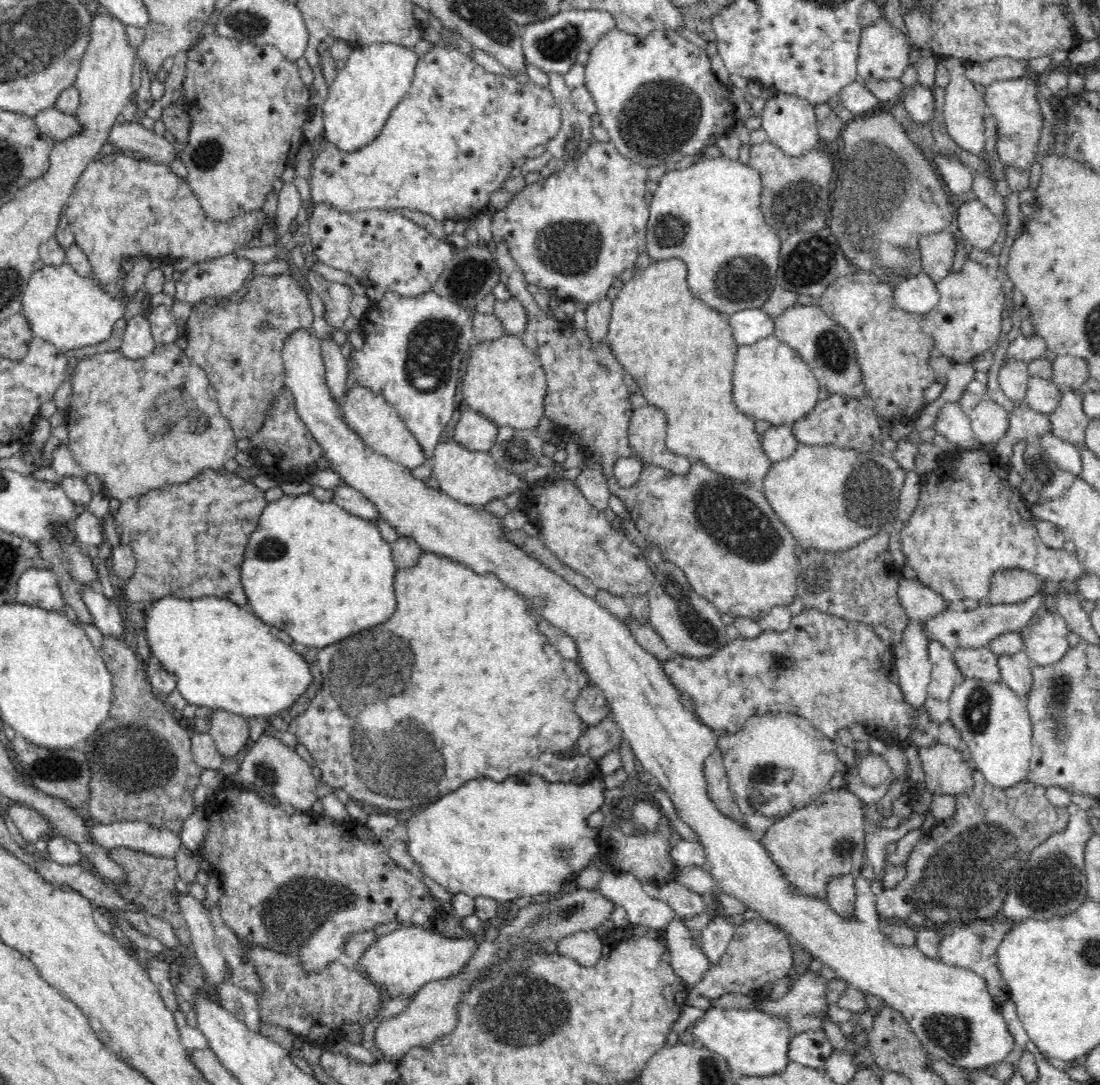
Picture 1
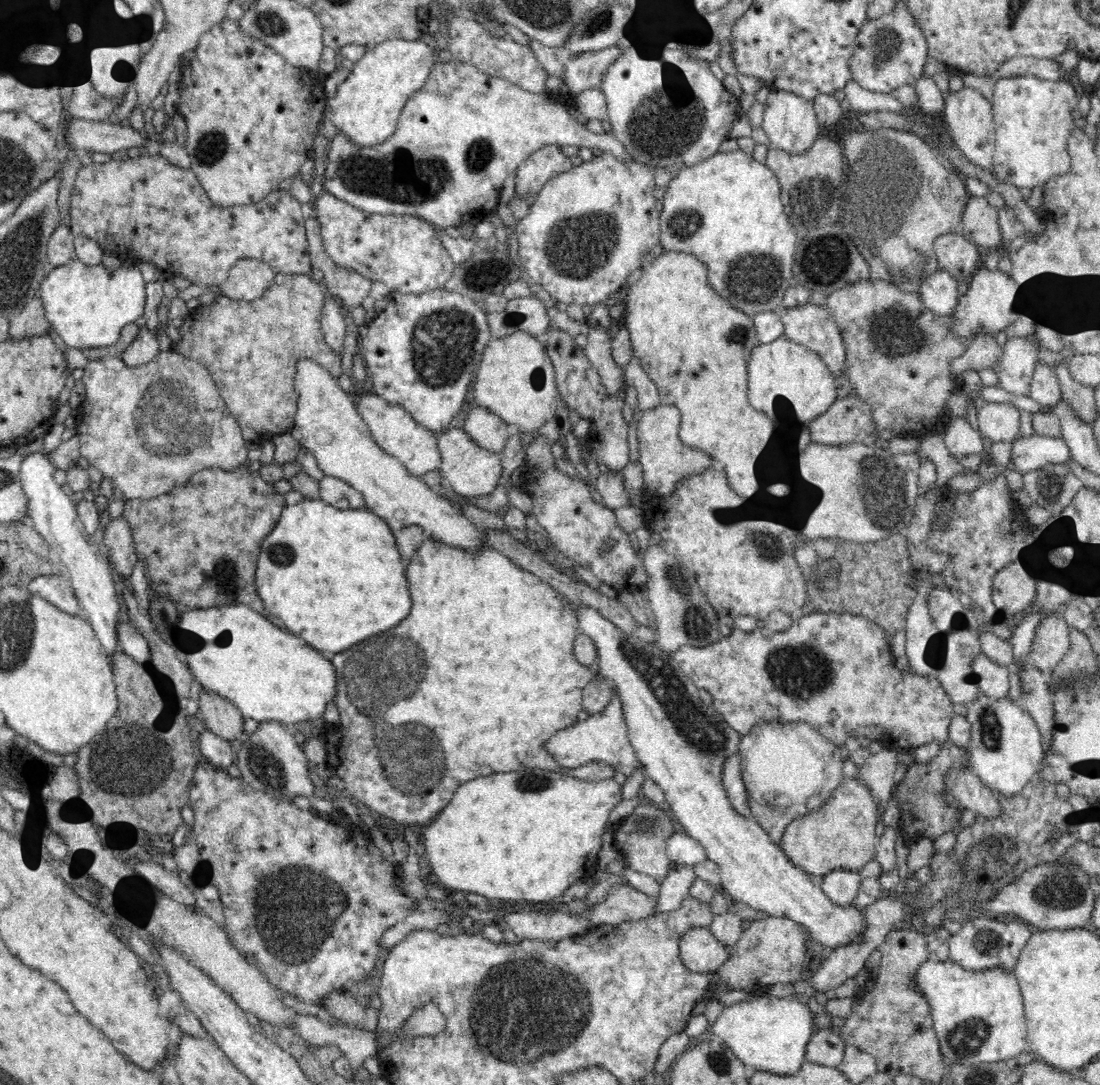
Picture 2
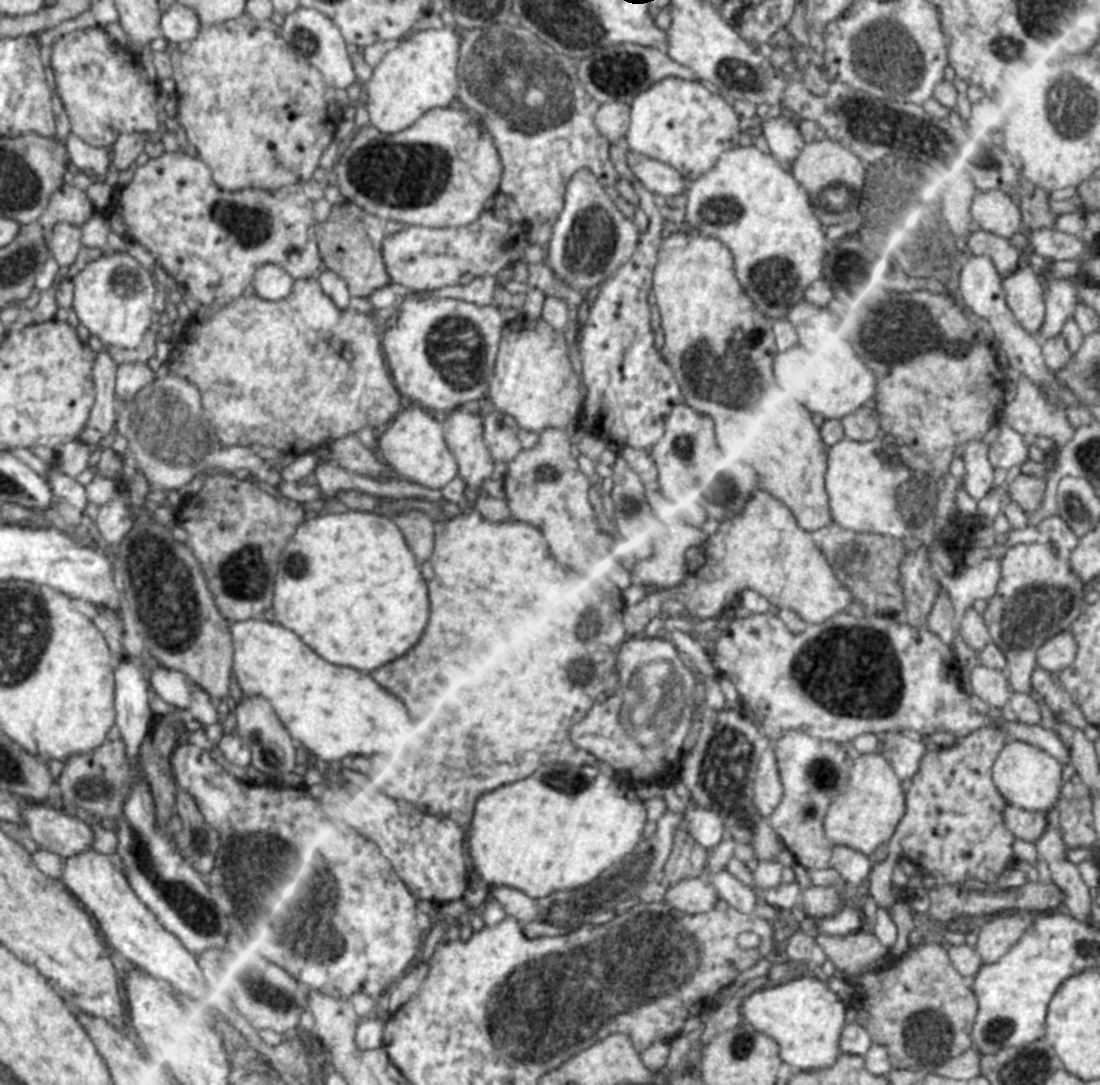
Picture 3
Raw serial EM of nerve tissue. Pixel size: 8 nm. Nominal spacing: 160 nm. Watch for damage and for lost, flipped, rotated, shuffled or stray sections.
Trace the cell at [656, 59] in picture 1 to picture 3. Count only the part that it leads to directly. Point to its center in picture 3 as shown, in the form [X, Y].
[679, 122]

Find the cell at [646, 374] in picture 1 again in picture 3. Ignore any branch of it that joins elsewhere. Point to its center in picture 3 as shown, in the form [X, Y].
[715, 341]

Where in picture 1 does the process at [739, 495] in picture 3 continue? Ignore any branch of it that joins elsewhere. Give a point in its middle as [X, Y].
[647, 429]

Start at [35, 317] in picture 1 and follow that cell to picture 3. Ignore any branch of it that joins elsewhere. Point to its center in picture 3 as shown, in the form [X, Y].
[114, 297]

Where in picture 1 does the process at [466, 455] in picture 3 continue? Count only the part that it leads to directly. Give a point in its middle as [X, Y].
[475, 479]

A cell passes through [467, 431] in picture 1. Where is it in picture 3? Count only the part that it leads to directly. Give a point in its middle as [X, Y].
[503, 436]

